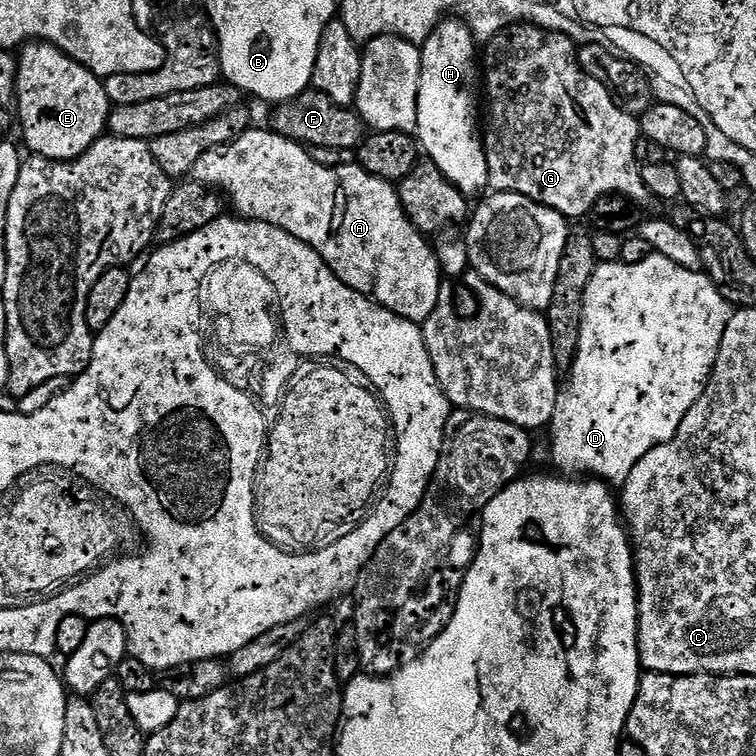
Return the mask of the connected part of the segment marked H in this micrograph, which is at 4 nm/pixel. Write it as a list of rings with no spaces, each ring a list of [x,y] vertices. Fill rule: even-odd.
[[[445,18],[433,28],[420,48],[422,74],[418,90],[418,122],[415,130],[423,155],[436,164],[445,178],[467,198],[473,198],[476,195],[479,197],[487,193],[490,188],[484,141],[478,128],[476,132],[476,80],[478,84],[478,48],[476,52],[476,47],[478,47],[478,41],[463,19]]]

